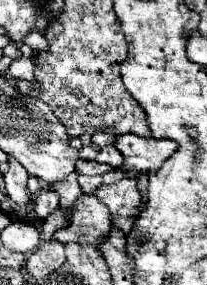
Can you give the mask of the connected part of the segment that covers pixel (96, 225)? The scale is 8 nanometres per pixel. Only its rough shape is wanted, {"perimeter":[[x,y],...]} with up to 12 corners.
{"perimeter":[[96,195],[74,203],[70,225],[54,231],[74,241],[100,251],[110,233],[108,207]]}

